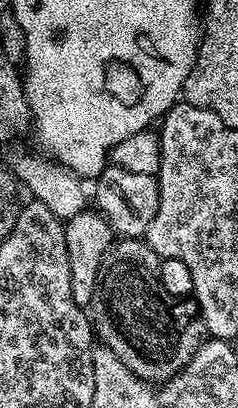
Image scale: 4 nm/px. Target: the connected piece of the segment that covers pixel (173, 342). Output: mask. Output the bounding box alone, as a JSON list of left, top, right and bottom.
[89,238,207,386]

